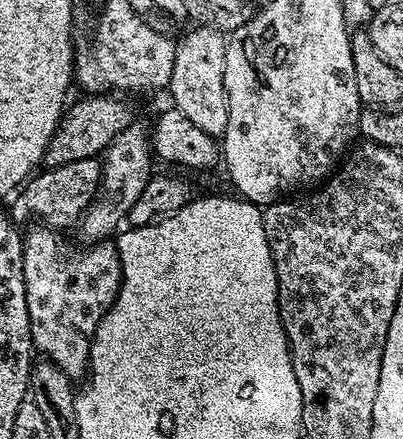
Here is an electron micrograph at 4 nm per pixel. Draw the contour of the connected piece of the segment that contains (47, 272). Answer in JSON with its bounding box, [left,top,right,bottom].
[22,227,122,378]

